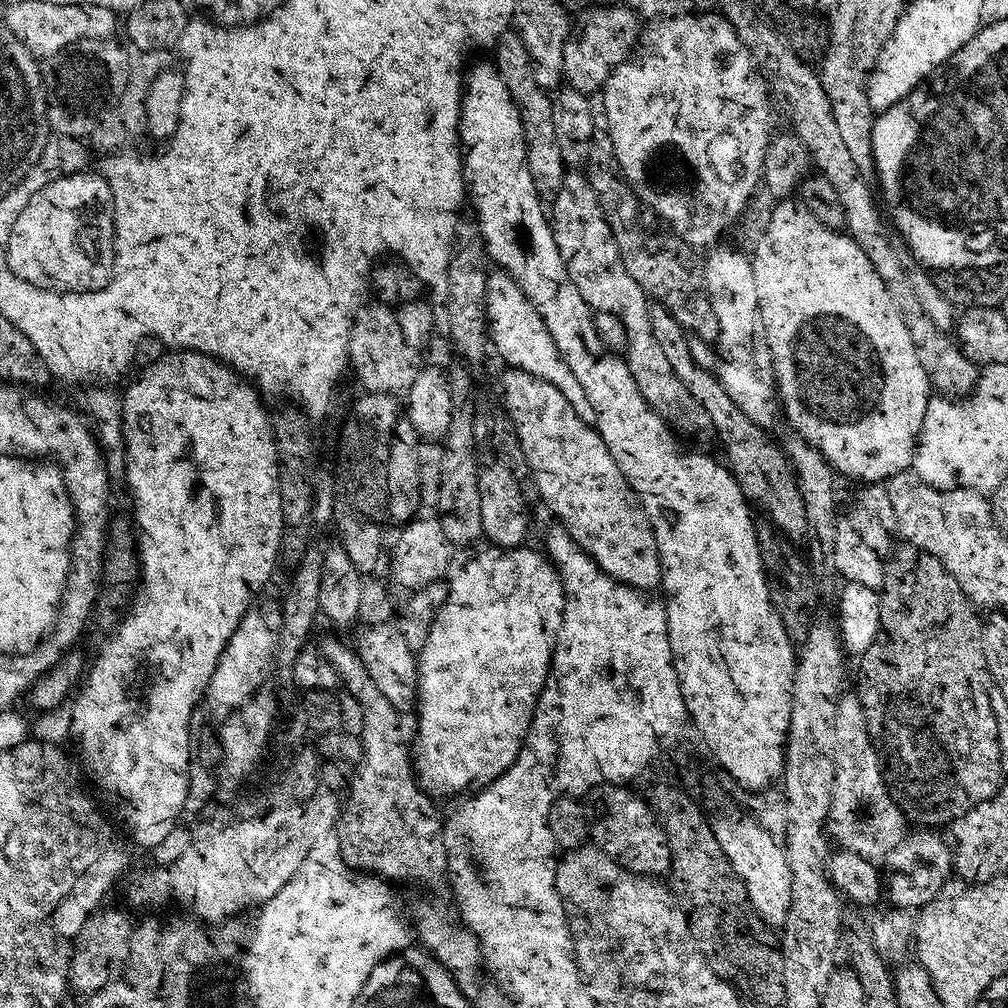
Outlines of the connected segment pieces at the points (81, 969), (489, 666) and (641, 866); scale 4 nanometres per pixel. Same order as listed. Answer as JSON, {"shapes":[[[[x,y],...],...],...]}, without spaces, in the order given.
{"shapes":[[[[101,907],[89,916],[82,930],[72,941],[72,951],[68,961],[68,982],[71,991],[91,994],[113,983],[116,976],[125,971],[130,950],[130,934],[134,927],[133,921],[128,921],[124,912],[116,908]]],[[[529,546],[518,548],[489,547],[489,552],[480,552],[473,560],[464,564],[464,569],[451,578],[448,585],[449,596],[445,604],[441,606],[436,620],[432,624],[429,637],[426,638],[426,646],[418,654],[419,680],[417,682],[418,711],[416,716],[416,741],[410,744],[410,756],[412,771],[415,773],[416,783],[425,792],[439,798],[447,792],[460,792],[463,788],[479,790],[485,784],[494,782],[514,762],[514,758],[520,753],[520,747],[524,744],[526,734],[530,730],[532,715],[536,709],[536,698],[544,689],[544,683],[548,677],[548,668],[552,664],[552,652],[556,648],[556,639],[562,626],[564,617],[564,587],[560,581],[560,575],[543,551],[535,552]]],[[[602,784],[596,796],[596,809],[590,812],[588,835],[591,843],[614,862],[639,876],[660,878],[671,869],[672,855],[666,834],[656,821],[652,808],[643,795],[635,796],[623,784]]]]}

